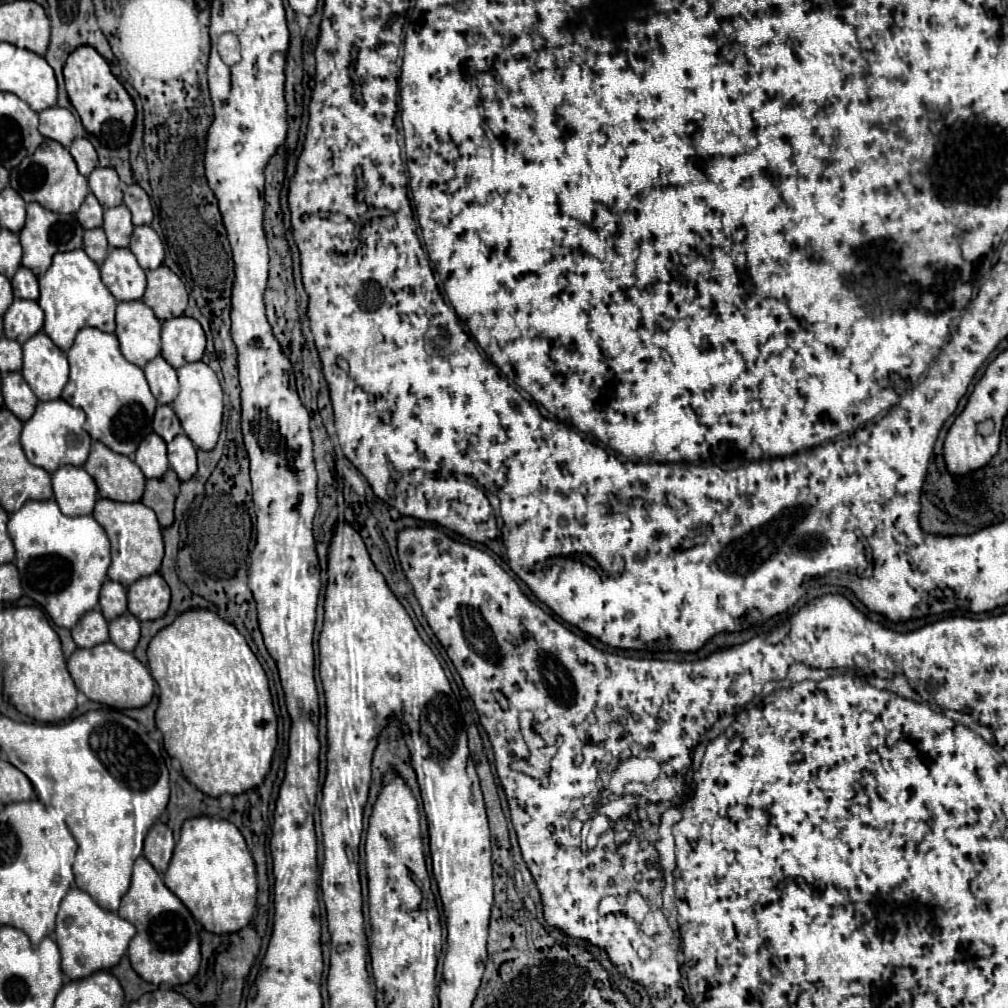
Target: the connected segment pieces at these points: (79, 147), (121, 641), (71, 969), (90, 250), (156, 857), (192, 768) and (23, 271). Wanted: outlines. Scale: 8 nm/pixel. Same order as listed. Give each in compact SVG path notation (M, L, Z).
M77 138L73 140L71 148L69 148L71 156L77 162L77 168L83 176L89 176L95 168L97 168L97 152L93 148L93 144L87 138Z
M125 612L123 616L115 618L109 622L109 636L113 644L119 644L119 648L123 648L125 652L133 652L137 642L139 642L139 620L135 616L131 616L129 612Z
M71 888L59 908L55 942L61 950L61 968L67 978L77 980L99 972L99 968L113 968L127 950L129 940L135 936L135 926L113 912L99 908L91 896L79 888Z
M93 228L93 230L85 230L85 240L83 240L83 250L87 252L87 256L97 262L99 266L103 264L107 252L109 252L109 244L105 238L103 228Z
M155 822L143 844L143 854L147 856L147 860L151 860L153 868L159 874L167 870L171 854L173 854L173 846L175 846L175 840L169 826L163 822Z
M187 610L187 612L179 614L173 620L171 626L167 626L167 628L163 628L163 630L159 630L155 634L155 638L149 642L147 658L149 658L151 676L159 684L159 708L155 712L155 722L157 722L157 728L161 730L161 734L163 734L163 744L165 744L167 754L181 762L181 768L183 768L187 780L207 796L243 794L243 792L247 792L251 788L257 788L263 782L263 778L267 776L267 772L269 772L271 758L273 758L273 752L275 752L275 746L277 746L277 716L275 716L275 710L273 710L273 702L271 702L271 692L269 692L269 682L267 682L265 670L259 664L259 660L255 658L255 654L251 652L251 648L247 646L245 638L237 632L237 628L227 624L225 620L221 620L217 614L213 614L209 610Z
M19 268L17 274L11 278L13 294L15 298L25 298L25 300L39 300L39 286L37 286L37 276L29 268Z

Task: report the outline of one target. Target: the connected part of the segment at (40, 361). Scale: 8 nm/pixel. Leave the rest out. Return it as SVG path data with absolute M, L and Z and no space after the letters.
M39 332L23 344L21 374L39 400L57 400L69 376L67 356L47 334Z

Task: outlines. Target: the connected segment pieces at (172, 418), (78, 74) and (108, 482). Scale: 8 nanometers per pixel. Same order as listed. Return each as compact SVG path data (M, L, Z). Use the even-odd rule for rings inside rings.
M157 406L155 418L153 418L153 430L165 442L171 442L177 434L181 434L181 422L171 406Z
M79 46L67 58L63 74L65 74L65 86L67 86L69 100L73 108L77 110L77 114L81 116L85 130L91 132L107 148L125 146L133 130L135 104L131 96L127 94L127 90L121 86L121 82L111 74L109 62L95 48Z
M93 442L91 454L83 468L93 476L101 498L117 502L141 500L145 490L145 476L131 458L119 456L105 444Z

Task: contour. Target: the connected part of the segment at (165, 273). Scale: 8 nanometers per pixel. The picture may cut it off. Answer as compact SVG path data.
M167 266L147 272L147 290L141 298L155 316L163 322L175 316L181 316L187 308L187 290L175 272Z

